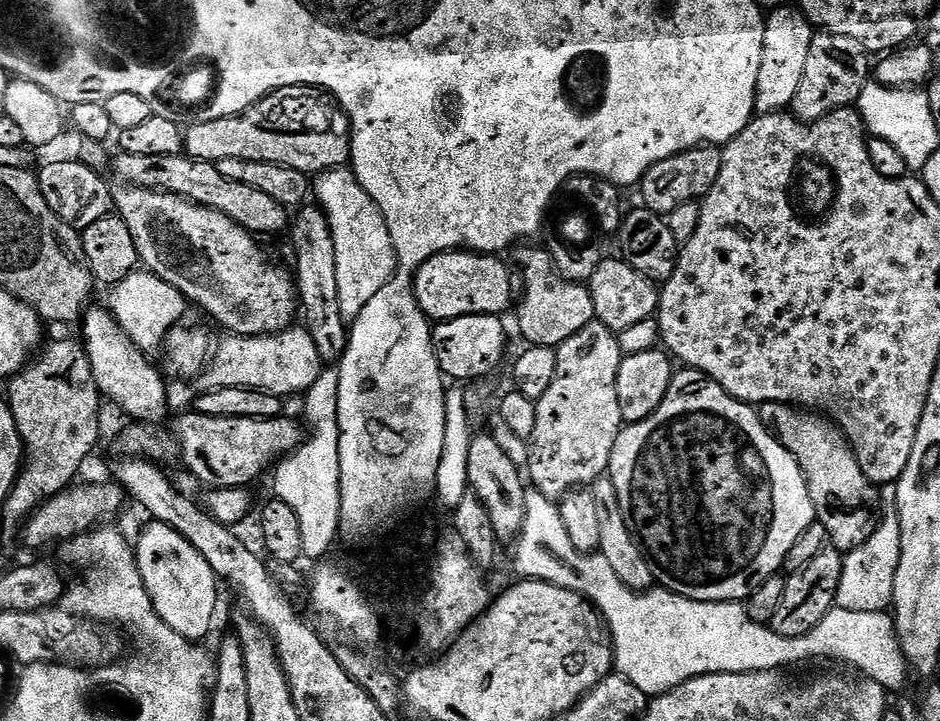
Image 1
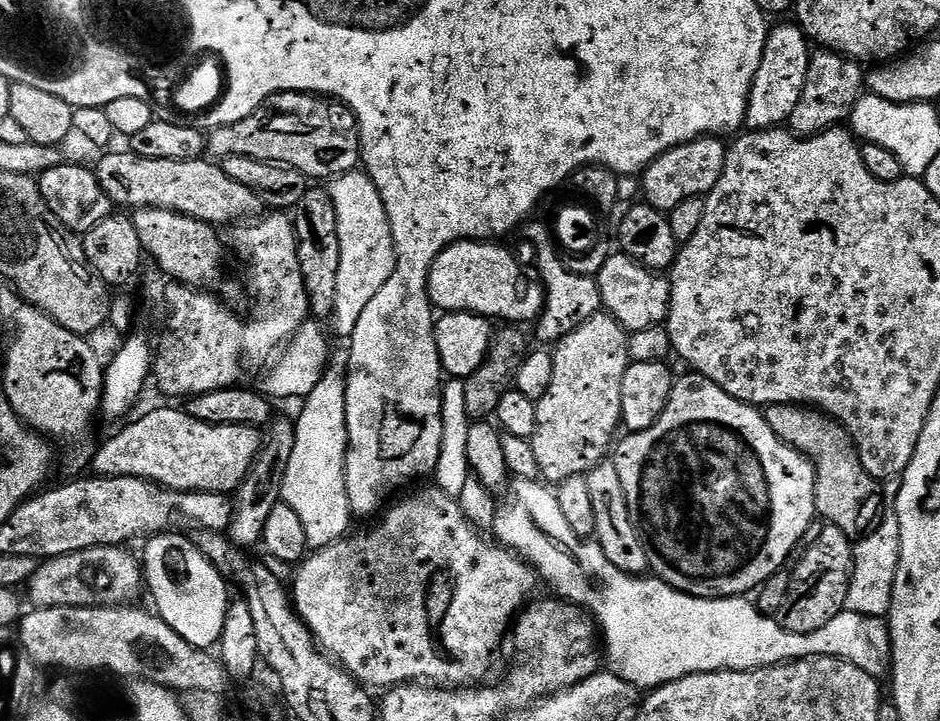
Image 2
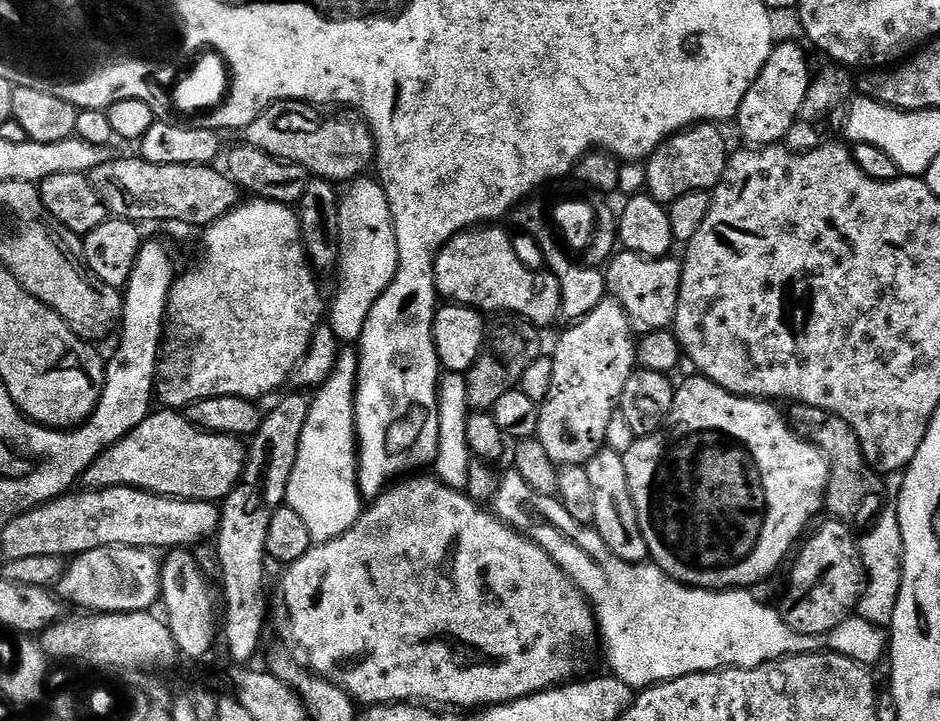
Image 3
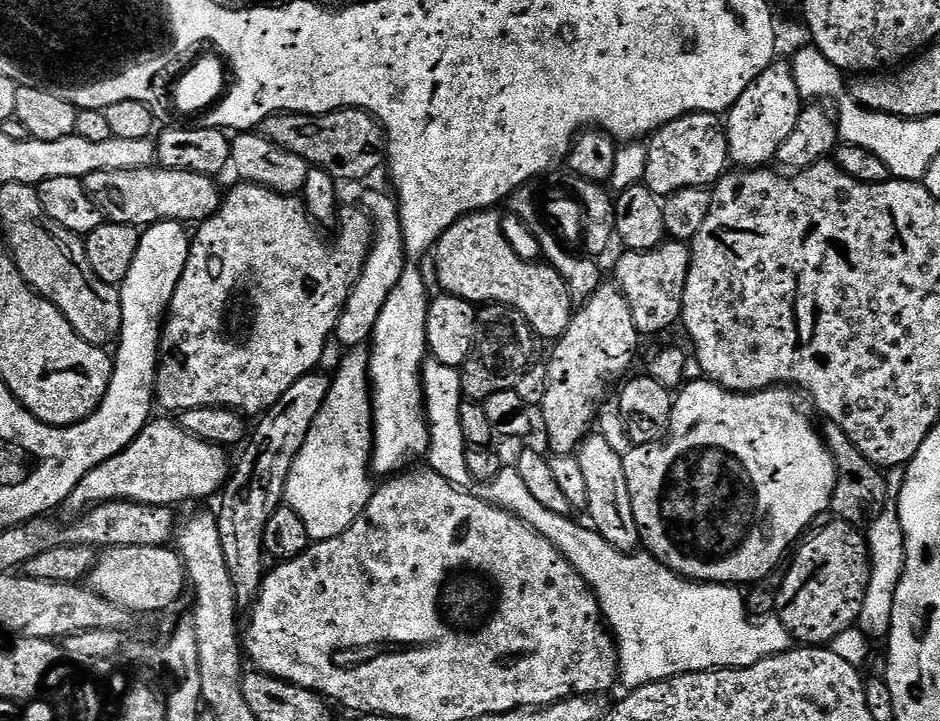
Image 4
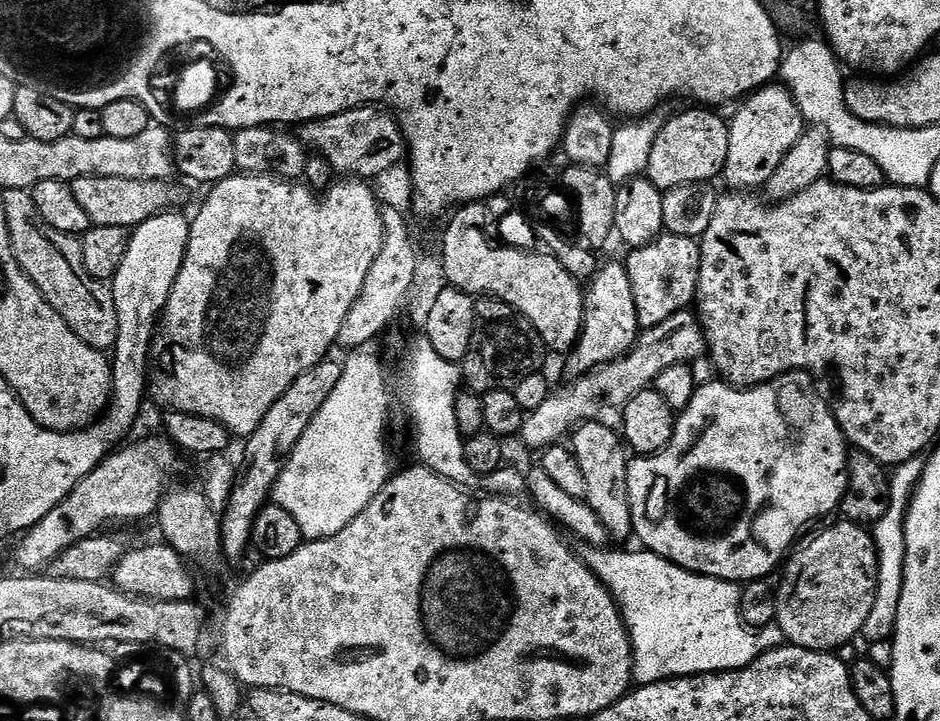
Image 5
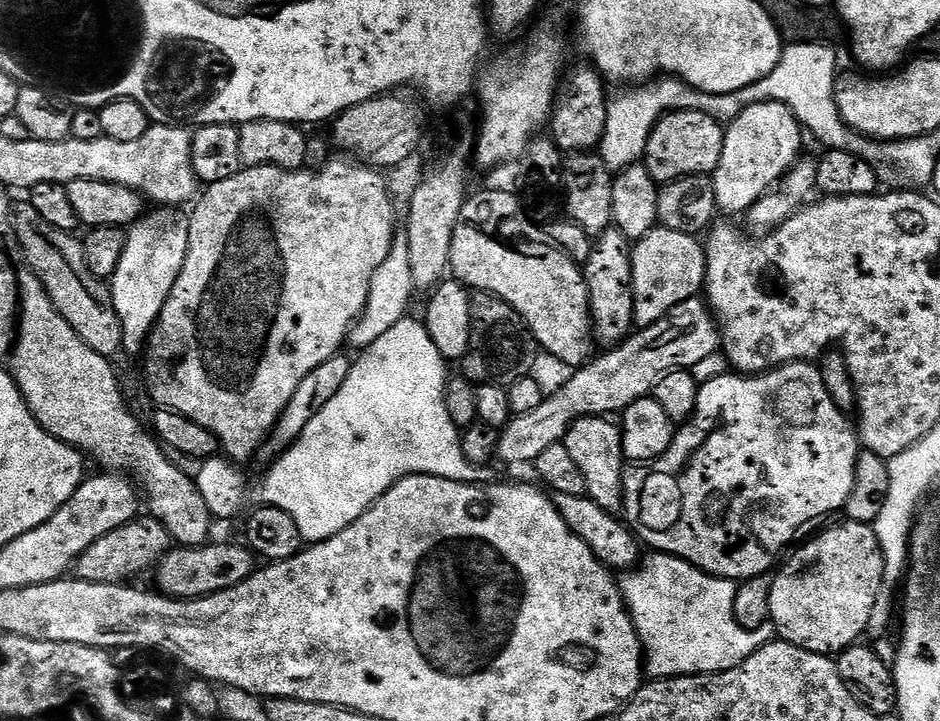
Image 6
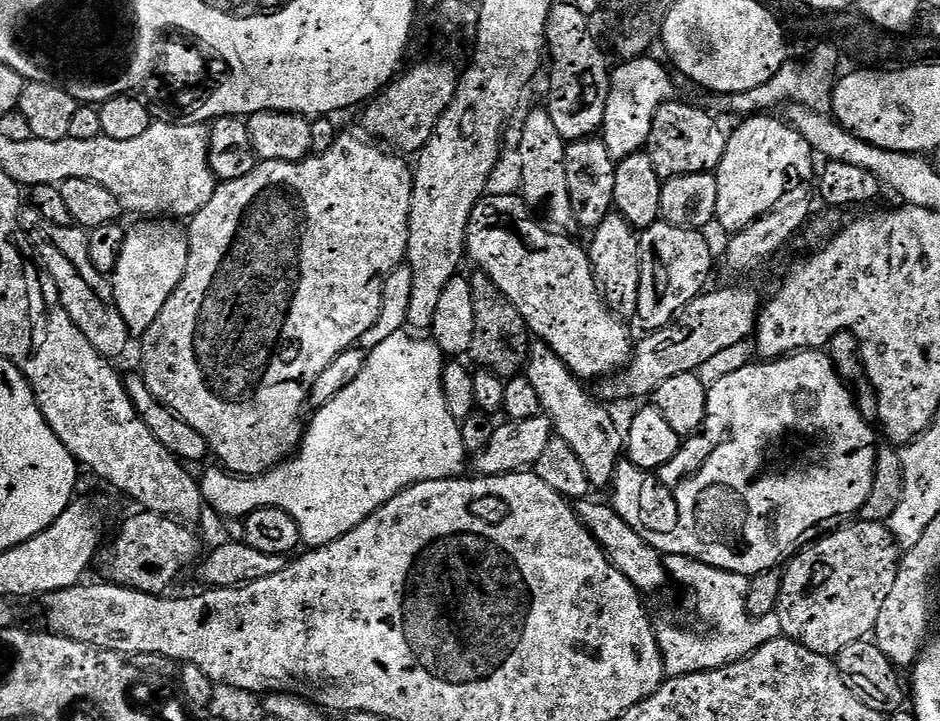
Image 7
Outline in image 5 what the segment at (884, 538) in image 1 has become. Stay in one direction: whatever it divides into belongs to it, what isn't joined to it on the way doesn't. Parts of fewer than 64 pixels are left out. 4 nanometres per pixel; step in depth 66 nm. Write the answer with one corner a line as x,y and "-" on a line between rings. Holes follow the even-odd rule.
919,459
908,460
905,464
895,465
890,476
892,495
888,502
886,514
871,529
872,538
876,541
878,554
878,586
874,598
874,610
870,610
870,618
866,618
863,639
872,644
891,641
896,630
898,618
898,602
902,598
902,582
904,581
904,563
906,562
906,534
904,533
904,513
908,511
910,494
915,492
916,484
924,472
924,464

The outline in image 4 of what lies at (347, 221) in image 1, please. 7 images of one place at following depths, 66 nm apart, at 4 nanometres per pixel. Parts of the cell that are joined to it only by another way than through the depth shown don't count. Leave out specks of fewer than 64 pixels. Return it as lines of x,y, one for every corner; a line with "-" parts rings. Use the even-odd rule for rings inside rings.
368,192
364,196
363,211
367,212
368,219
372,221
374,235
372,249
364,263
352,292
340,311
340,321
336,323
335,335
345,349
361,347
371,337
374,326
378,322
378,314
382,314
382,306
386,306
386,298
398,280
402,278
406,267
404,254
404,235
400,221
400,205
391,195
384,192

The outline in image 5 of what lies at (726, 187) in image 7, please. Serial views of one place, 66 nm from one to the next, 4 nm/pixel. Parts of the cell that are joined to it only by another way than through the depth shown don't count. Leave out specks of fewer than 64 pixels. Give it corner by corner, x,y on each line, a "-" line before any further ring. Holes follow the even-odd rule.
773,82
755,89
737,107
736,115
731,117
728,130
730,150
726,154
722,180
725,180
729,184
727,187
732,190
763,189
774,170
782,166
782,158
790,154
805,127
804,115
798,110
796,99
783,83

